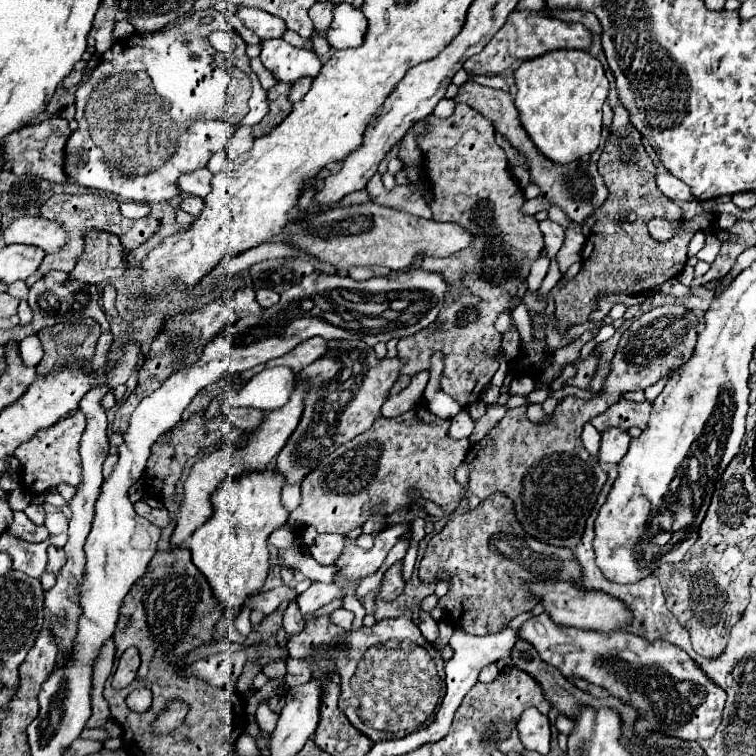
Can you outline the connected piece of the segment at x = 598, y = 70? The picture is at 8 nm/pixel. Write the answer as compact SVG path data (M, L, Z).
M553 51L525 61L515 71L515 107L521 125L541 155L559 165L591 157L601 141L601 107L607 99L609 81L601 63L587 51Z

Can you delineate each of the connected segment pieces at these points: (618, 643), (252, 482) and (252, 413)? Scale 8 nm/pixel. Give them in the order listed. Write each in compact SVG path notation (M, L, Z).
M547 613L527 619L517 629L517 635L531 643L539 657L557 667L567 679L581 677L619 699L625 689L631 705L641 713L641 719L635 723L637 733L655 729L683 741L701 741L713 737L719 727L725 705L723 689L711 685L695 661L675 645L667 645L665 641L649 643L625 631L601 633L573 629L553 623Z
M275 471L249 473L235 481L225 481L213 493L213 515L189 539L193 565L205 575L213 597L227 617L235 619L245 601L259 593L269 573L269 535L287 523L289 511L281 505L283 479Z
M231 407L229 415L225 417L233 427L251 433L253 429L257 429L257 425L263 419L263 411L253 409L253 407Z

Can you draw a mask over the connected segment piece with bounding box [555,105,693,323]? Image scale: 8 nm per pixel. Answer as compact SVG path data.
M617 105L613 111L613 131L597 161L597 169L605 179L609 197L605 205L595 211L597 223L583 245L581 271L555 293L555 315L569 323L589 321L589 313L599 291L647 293L655 285L677 277L685 267L687 245L693 237L693 233L683 233L683 229L667 243L651 241L651 237L647 237L647 221L653 215L673 221L681 219L681 209L669 197L659 193L655 185L655 165L643 151L641 135L633 129L627 109Z

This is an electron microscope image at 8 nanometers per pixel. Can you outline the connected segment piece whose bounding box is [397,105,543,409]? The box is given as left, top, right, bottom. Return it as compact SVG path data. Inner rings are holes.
M457 105L447 119L429 115L425 131L417 141L427 161L427 179L433 191L433 219L463 225L463 229L475 233L475 241L451 257L423 259L423 269L443 273L451 285L447 305L443 305L443 313L439 313L445 329L437 333L419 331L417 335L399 339L399 357L407 361L401 371L413 377L429 369L429 359L441 351L445 355L445 369L439 387L466 409L479 399L483 387L489 385L499 369L493 351L499 349L501 337L493 323L499 313L509 311L509 299L517 293L519 281L527 279L531 263L543 253L543 235L535 217L519 213L525 203L523 191L509 175L507 159L495 141L493 125L479 111L469 105ZM471 129L477 131L477 137L473 143L465 143L463 135Z

